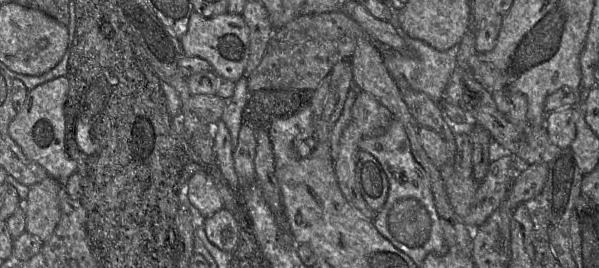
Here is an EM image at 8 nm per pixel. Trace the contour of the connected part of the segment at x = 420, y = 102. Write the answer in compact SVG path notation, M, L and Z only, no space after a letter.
M395 79L402 99L411 115L420 127L426 127L437 132L444 140L454 141L454 134L444 122L440 104L427 95L411 89L404 79Z

